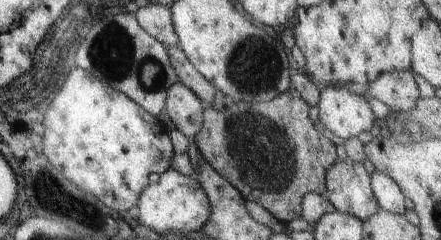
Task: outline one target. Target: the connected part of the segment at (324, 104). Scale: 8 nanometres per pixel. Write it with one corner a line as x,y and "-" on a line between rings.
327,85
318,95
318,122
342,140
357,137
360,132
369,131
375,120
366,99
363,95
350,92
343,85

